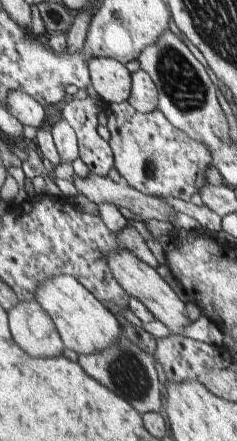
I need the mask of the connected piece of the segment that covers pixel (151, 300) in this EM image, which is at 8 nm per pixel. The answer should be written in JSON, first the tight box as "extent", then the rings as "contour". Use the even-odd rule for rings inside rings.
{"extent":[106,249,191,334],"contour":[[[122,249],[121,252],[106,256],[114,277],[128,292],[131,297],[140,300],[152,313],[153,316],[163,322],[173,334],[181,333],[191,323],[190,311],[186,304],[173,291],[173,288],[163,279],[151,265],[138,260],[131,251]]]}

